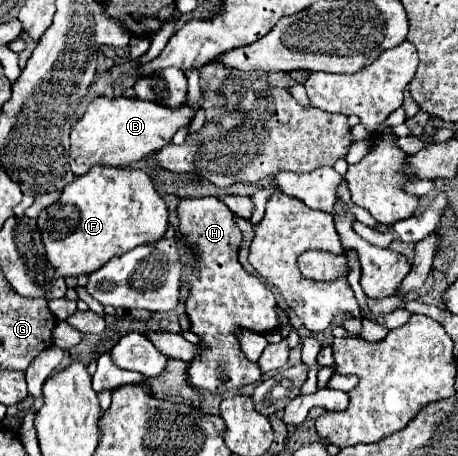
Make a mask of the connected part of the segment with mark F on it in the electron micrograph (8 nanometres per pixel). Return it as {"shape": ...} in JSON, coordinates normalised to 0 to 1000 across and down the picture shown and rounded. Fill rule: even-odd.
{"shape":[[[207,364],[190,382],[164,390],[138,412],[133,434],[103,456],[103,469],[85,469],[85,504],[98,539],[103,575],[116,583],[120,605],[172,605],[203,601],[242,566],[290,548],[295,539],[338,535],[365,509],[365,452],[334,412],[330,390],[308,373],[260,373],[242,364]]]}

